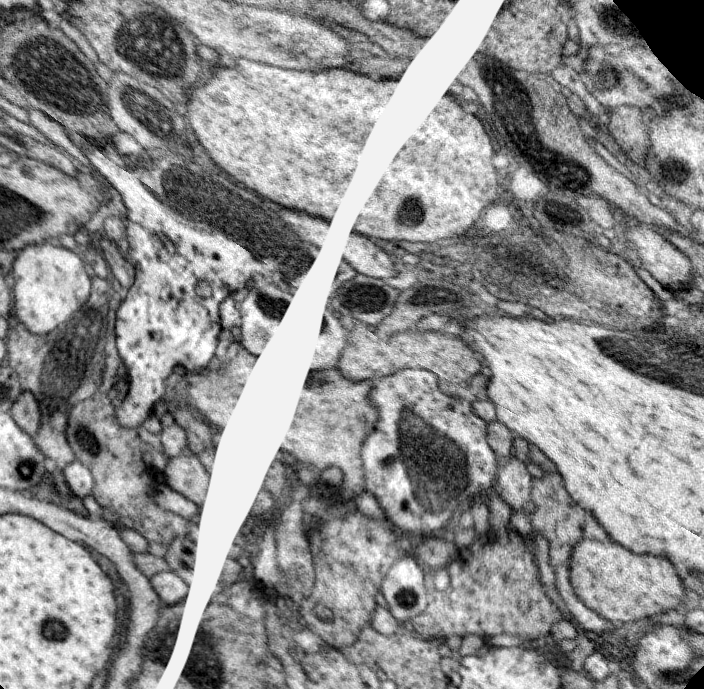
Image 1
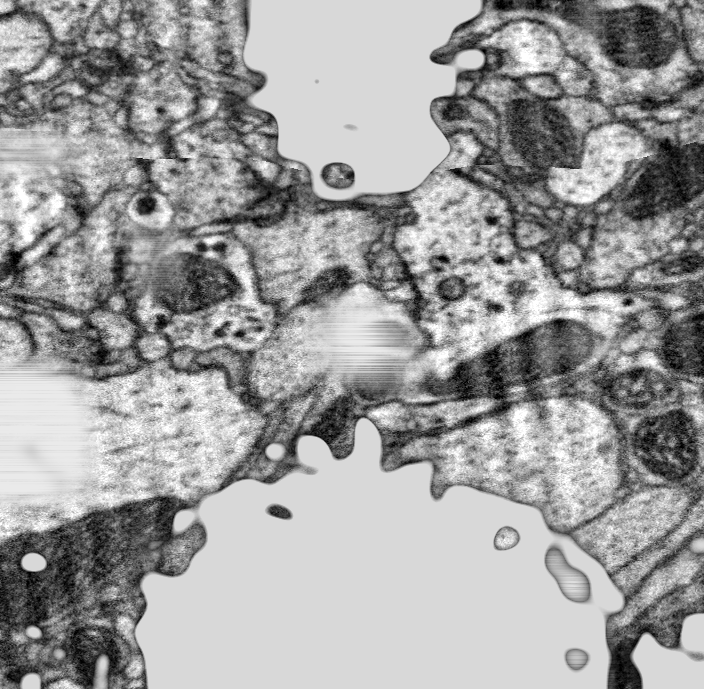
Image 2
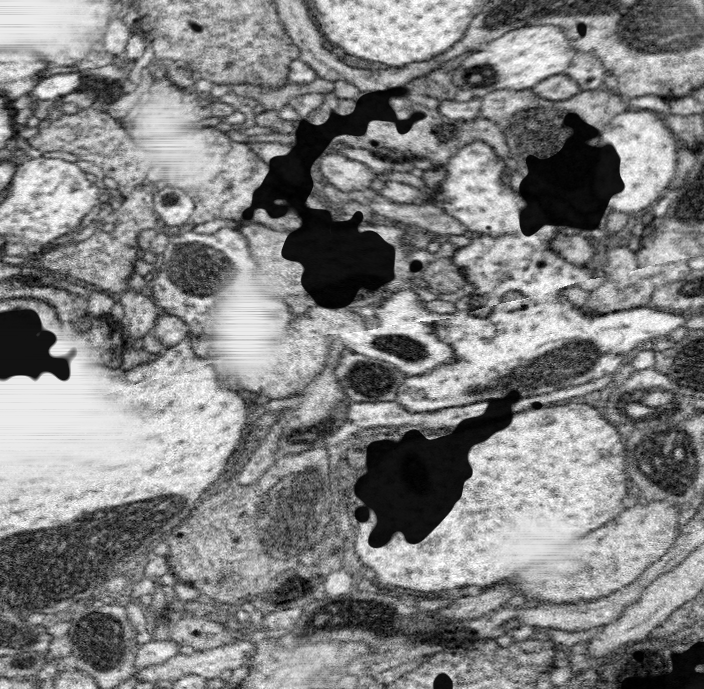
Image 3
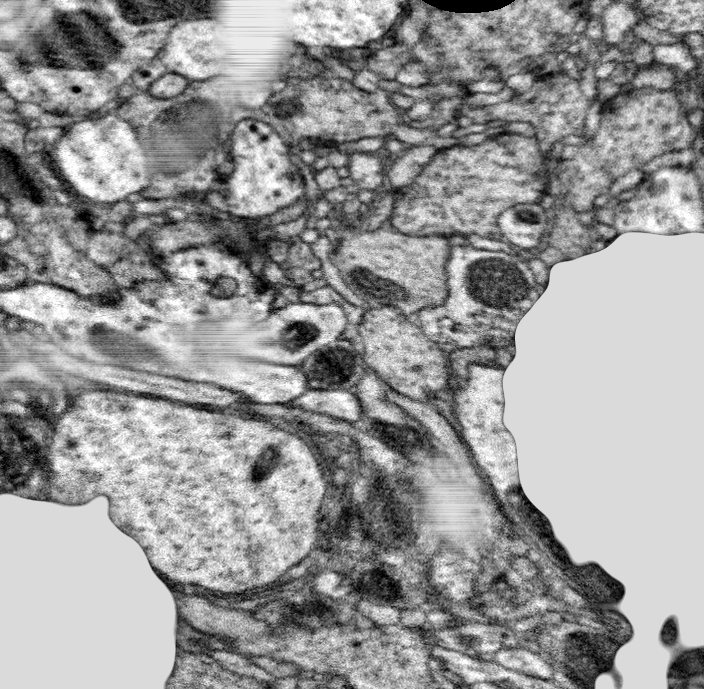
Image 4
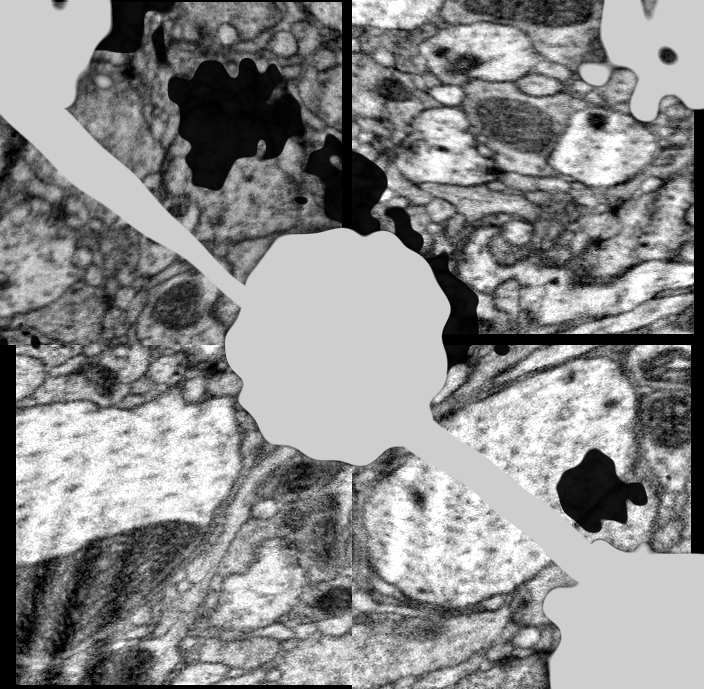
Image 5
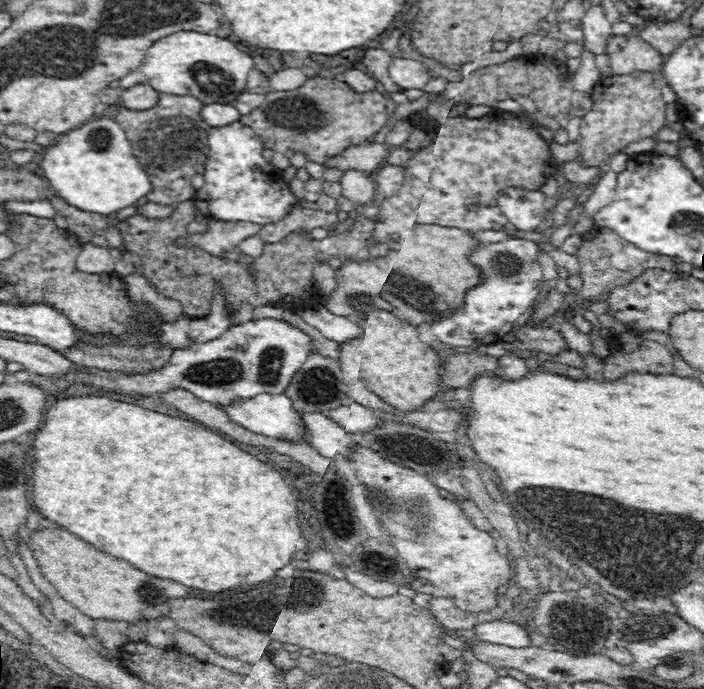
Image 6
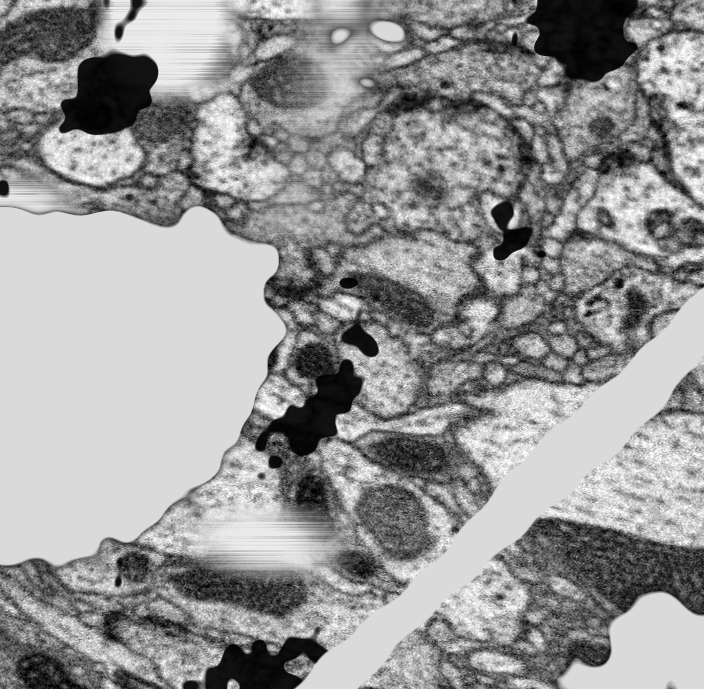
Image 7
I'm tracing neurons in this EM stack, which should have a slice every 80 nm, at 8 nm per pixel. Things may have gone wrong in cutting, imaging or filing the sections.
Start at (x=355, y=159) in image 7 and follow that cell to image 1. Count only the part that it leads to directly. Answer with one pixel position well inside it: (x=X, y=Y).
(x=189, y=475)

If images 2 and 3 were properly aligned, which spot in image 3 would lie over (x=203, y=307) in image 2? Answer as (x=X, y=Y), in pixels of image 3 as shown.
(x=213, y=292)

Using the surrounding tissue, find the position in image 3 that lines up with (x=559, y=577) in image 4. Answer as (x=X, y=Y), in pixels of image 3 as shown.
(x=132, y=566)

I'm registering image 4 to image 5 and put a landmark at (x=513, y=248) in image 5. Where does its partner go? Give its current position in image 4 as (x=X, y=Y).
(x=200, y=284)

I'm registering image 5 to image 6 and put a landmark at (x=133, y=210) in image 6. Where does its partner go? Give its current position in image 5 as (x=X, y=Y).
(x=566, y=180)

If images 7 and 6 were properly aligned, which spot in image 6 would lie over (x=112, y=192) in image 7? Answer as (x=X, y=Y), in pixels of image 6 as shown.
(x=121, y=217)

